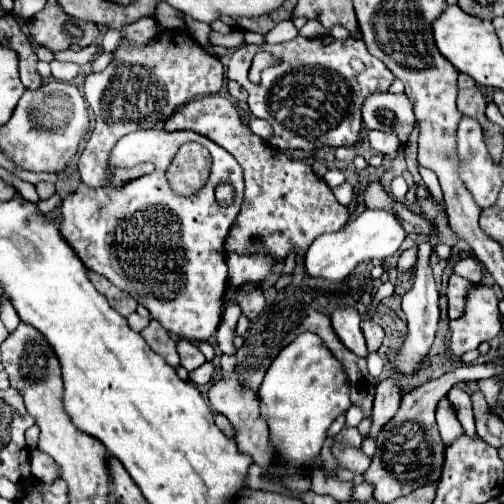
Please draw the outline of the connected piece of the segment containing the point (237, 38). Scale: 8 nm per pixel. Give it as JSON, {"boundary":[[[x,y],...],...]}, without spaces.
{"boundary":[[[231,30],[229,34],[219,34],[219,32],[211,32],[211,42],[217,46],[225,46],[225,48],[237,48],[243,44],[243,30]]]}

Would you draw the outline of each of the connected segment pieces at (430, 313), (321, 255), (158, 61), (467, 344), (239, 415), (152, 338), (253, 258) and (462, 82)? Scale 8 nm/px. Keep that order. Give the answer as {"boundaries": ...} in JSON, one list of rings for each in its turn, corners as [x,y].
{"boundaries":[[[[423,242],[417,244],[417,264],[415,264],[415,274],[413,274],[413,288],[403,296],[403,312],[407,316],[409,324],[409,334],[403,340],[401,348],[397,350],[397,356],[393,360],[393,366],[399,374],[411,374],[419,368],[423,356],[429,352],[435,330],[437,330],[437,320],[439,320],[439,292],[437,292],[437,282],[433,278],[431,270],[431,244]]],[[[365,210],[355,220],[351,220],[343,230],[315,238],[315,242],[309,246],[305,254],[303,262],[305,274],[329,282],[343,282],[355,270],[357,264],[365,260],[385,260],[393,256],[401,248],[405,236],[407,234],[401,228],[401,220],[395,214],[385,210]]],[[[161,30],[147,44],[125,42],[119,46],[103,72],[85,78],[85,100],[95,114],[95,130],[79,158],[81,180],[91,188],[99,188],[105,182],[105,158],[121,136],[141,128],[159,128],[191,98],[217,94],[223,78],[221,60],[209,56],[185,30]]],[[[473,284],[465,298],[463,316],[449,320],[449,328],[449,352],[457,358],[475,350],[481,342],[493,340],[503,330],[503,316],[493,286]]],[[[233,374],[233,378],[217,378],[209,390],[209,400],[215,408],[215,412],[223,414],[229,418],[229,422],[235,428],[235,442],[239,446],[239,452],[247,454],[253,458],[255,464],[259,464],[261,468],[269,468],[269,464],[273,462],[273,448],[269,444],[269,428],[265,424],[265,420],[259,416],[259,400],[255,396],[253,390],[245,388],[245,384],[241,384],[237,380],[237,374]]],[[[155,320],[149,322],[147,328],[141,330],[141,336],[147,340],[147,344],[157,352],[161,354],[173,368],[179,366],[179,352],[177,352],[177,342],[175,338]]],[[[227,252],[227,264],[229,264],[229,286],[241,286],[243,282],[261,282],[271,268],[277,264],[273,256],[253,252],[253,254],[233,254]]],[[[459,74],[459,96],[457,96],[457,108],[463,116],[475,118],[481,124],[485,122],[485,108],[487,108],[487,100],[485,96],[479,92],[479,88],[475,86],[475,80],[467,74]]]]}

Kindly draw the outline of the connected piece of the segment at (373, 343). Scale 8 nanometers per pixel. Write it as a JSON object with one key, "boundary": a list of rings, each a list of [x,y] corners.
{"boundary":[[[365,320],[361,324],[361,330],[363,330],[365,340],[367,340],[367,350],[369,352],[377,352],[379,346],[381,346],[381,342],[383,342],[383,336],[385,336],[383,328],[379,324],[375,324],[373,320]]]}

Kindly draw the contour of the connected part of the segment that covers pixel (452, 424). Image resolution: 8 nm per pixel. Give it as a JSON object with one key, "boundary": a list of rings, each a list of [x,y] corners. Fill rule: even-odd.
{"boundary":[[[441,398],[437,404],[437,426],[441,432],[441,438],[445,442],[445,446],[449,446],[457,436],[463,434],[463,426],[457,420],[457,412],[453,410],[449,398]]]}

